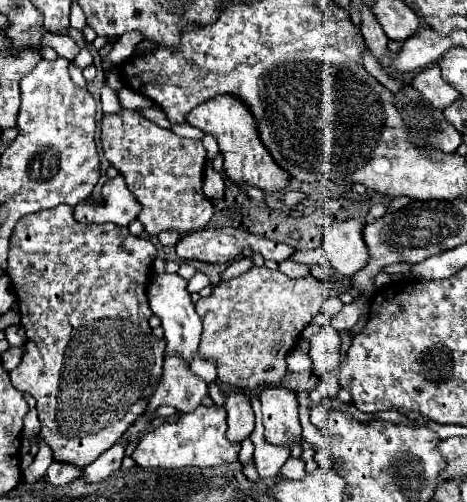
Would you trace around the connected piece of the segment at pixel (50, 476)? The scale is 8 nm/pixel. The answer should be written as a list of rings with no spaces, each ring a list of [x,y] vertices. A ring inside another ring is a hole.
[[[53,462],[45,474],[45,482],[53,484],[53,486],[61,486],[67,482],[73,482],[75,478],[81,476],[81,468],[75,464],[67,464],[67,462]]]

